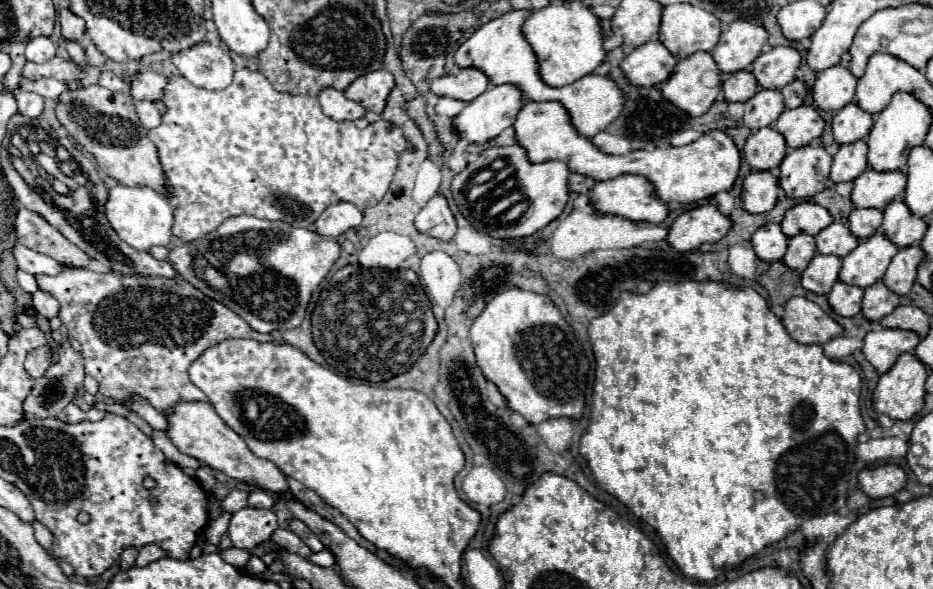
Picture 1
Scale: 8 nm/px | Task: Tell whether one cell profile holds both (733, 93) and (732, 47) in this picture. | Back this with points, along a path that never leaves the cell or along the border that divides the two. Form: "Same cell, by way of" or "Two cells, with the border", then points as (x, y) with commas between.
Two cells, with the border (723, 75), (735, 74), (740, 70), (750, 70)

